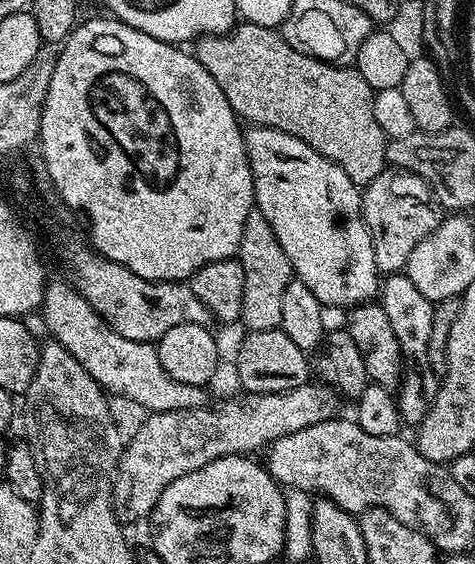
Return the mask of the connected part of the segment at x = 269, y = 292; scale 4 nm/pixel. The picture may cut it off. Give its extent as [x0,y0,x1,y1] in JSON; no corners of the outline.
[236,209,292,332]

